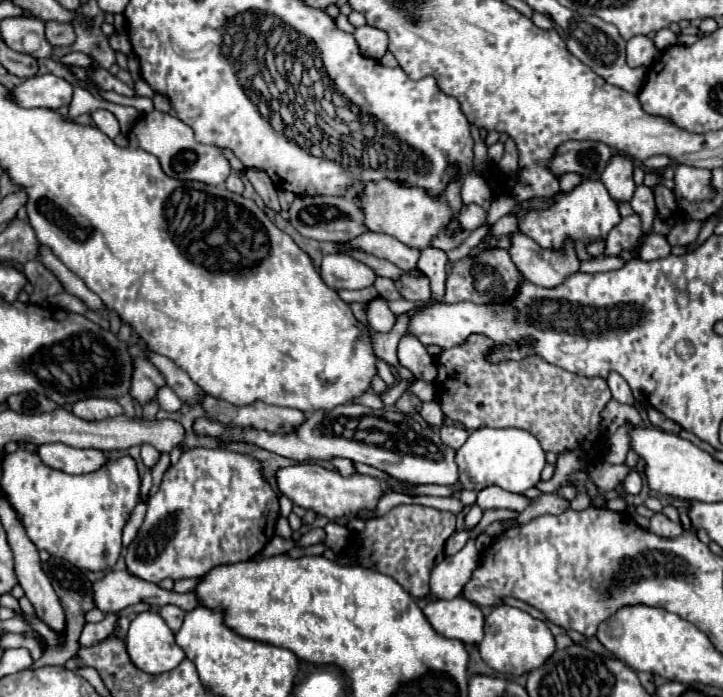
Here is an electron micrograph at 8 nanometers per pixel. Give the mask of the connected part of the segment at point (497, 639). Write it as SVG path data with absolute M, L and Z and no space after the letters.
M498 605L486 617L484 639L480 641L478 649L484 663L494 671L508 675L524 675L546 663L546 659L556 651L556 641L546 621L532 617L522 609L510 605Z

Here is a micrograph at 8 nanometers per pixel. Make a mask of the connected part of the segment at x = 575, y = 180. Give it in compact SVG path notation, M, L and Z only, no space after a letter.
M566 173L562 179L560 179L560 193L570 193L574 187L578 187L582 181L580 175L576 173Z

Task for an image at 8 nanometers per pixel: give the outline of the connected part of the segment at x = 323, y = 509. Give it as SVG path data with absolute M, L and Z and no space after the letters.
M298 463L290 467L282 467L276 471L276 485L278 491L288 497L294 505L302 509L312 509L318 515L324 515L328 519L338 519L338 517L352 517L362 509L374 509L382 493L390 491L392 487L384 481L378 481L368 475L352 475L352 477L342 477L338 471L324 469L316 463Z

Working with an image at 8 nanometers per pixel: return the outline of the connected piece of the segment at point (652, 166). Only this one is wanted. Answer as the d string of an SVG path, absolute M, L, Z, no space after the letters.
M656 155L645 160L643 166L647 170L661 170L671 163L670 158L666 155Z

